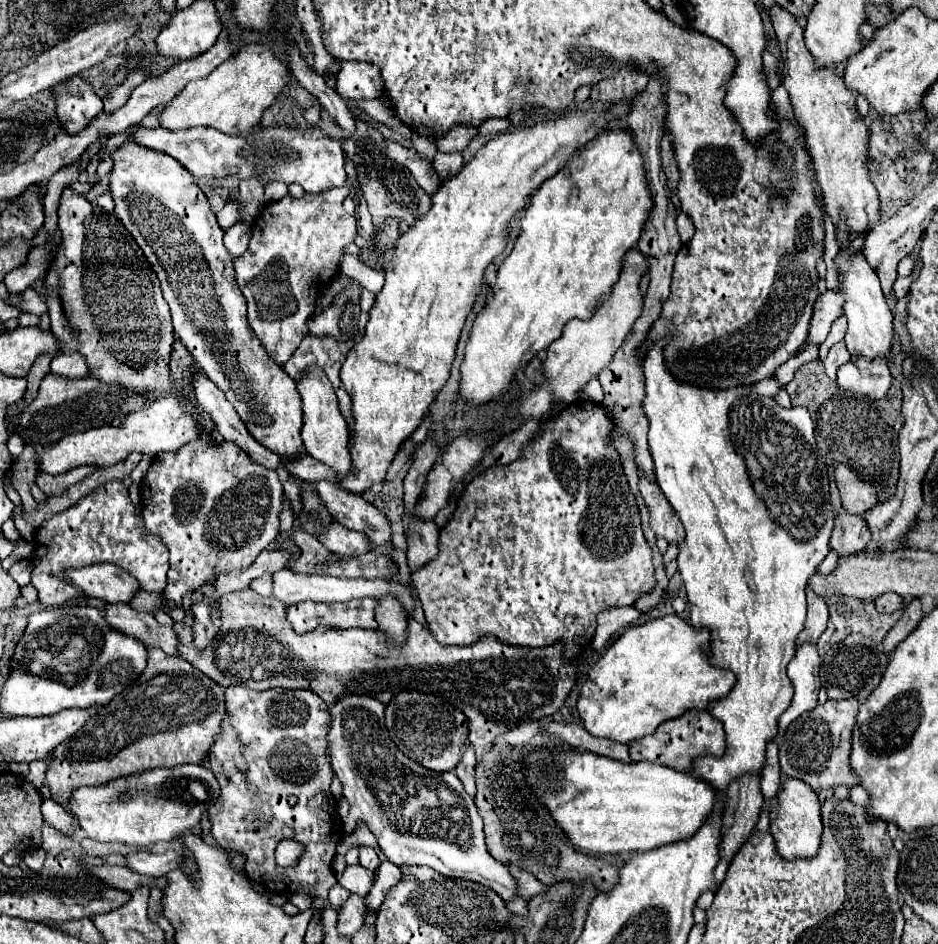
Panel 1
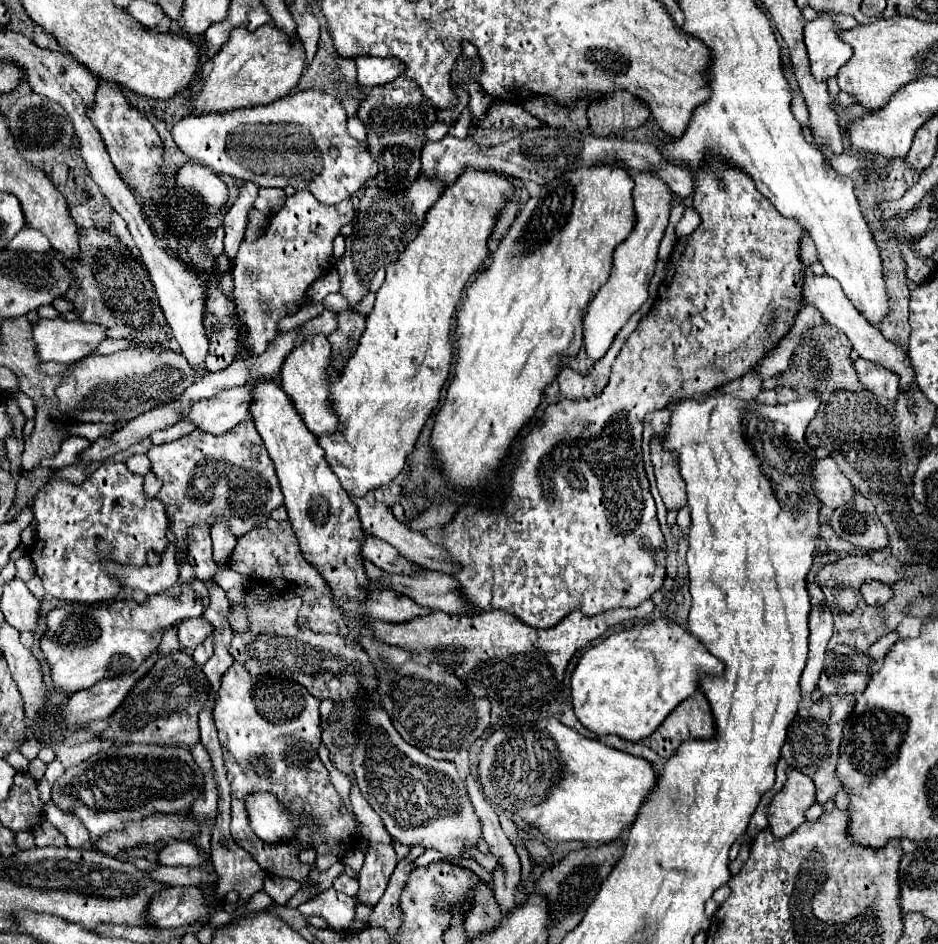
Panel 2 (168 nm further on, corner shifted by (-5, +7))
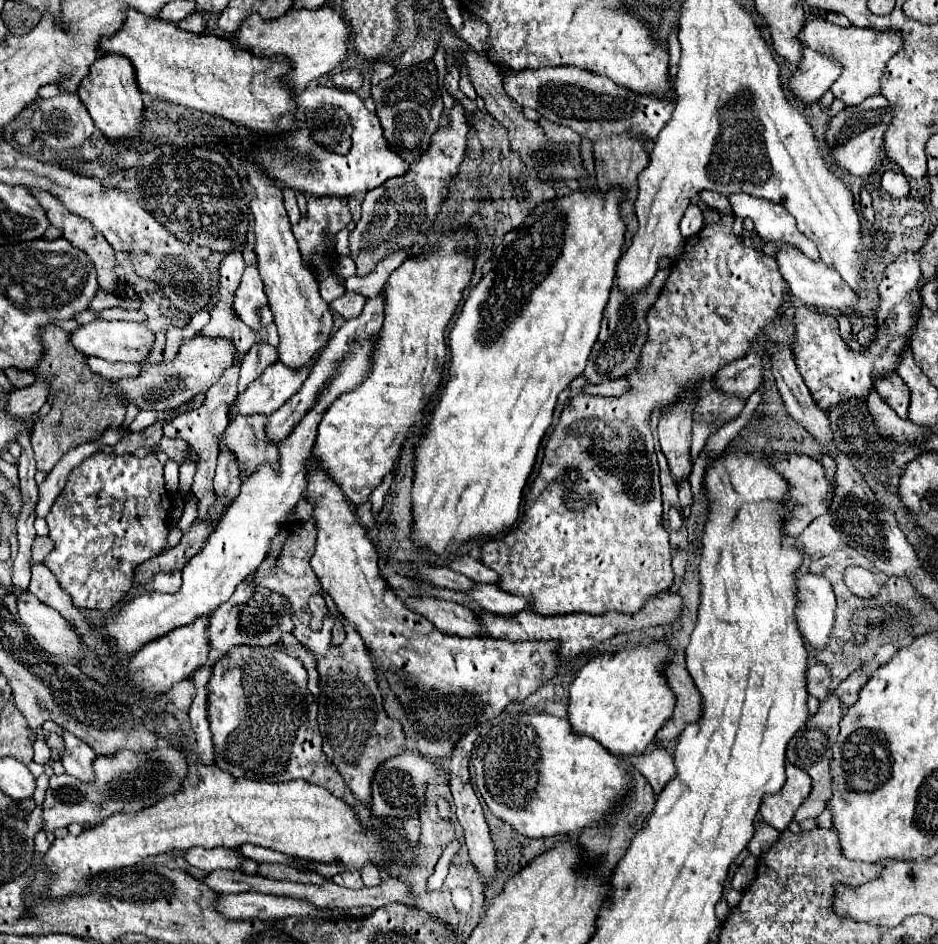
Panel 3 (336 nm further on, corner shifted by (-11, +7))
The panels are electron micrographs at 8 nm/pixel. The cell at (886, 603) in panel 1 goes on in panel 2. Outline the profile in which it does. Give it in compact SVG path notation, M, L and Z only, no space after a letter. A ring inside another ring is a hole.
M867 580L861 586L861 594L863 594L863 600L869 606L883 606L883 604L887 604L893 598L891 586L889 584L883 584L879 580Z

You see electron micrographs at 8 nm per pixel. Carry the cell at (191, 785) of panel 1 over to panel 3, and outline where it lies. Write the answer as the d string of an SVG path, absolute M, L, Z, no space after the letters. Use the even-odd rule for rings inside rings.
M157 748L149 754L135 754L129 750L115 756L99 756L93 762L95 782L81 784L73 776L51 776L43 802L43 832L49 834L57 828L67 828L71 822L93 826L117 812L137 812L173 794L181 788L187 772L185 756L175 748Z

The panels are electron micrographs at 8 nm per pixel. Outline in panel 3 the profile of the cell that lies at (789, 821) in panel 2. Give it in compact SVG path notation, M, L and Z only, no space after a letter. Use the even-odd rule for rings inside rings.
M785 764L787 770L787 782L777 794L767 794L761 802L759 816L779 832L787 828L787 824L793 820L793 812L803 804L805 796L809 796L811 780L809 776L795 768L793 764Z

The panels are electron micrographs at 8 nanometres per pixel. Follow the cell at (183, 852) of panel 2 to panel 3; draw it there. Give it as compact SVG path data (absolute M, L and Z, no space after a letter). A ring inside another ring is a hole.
M191 848L189 852L185 852L185 860L201 870L213 872L219 868L227 868L227 870L237 870L241 868L243 856L239 850L227 850L227 848Z

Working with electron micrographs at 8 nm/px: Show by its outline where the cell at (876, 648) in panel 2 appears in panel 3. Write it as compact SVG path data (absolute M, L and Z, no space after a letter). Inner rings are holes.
M853 672L849 678L845 678L837 688L835 688L835 694L839 696L843 708L849 708L857 702L857 696L859 696L859 690L863 688L863 684L867 682L867 678L861 674L861 672Z

